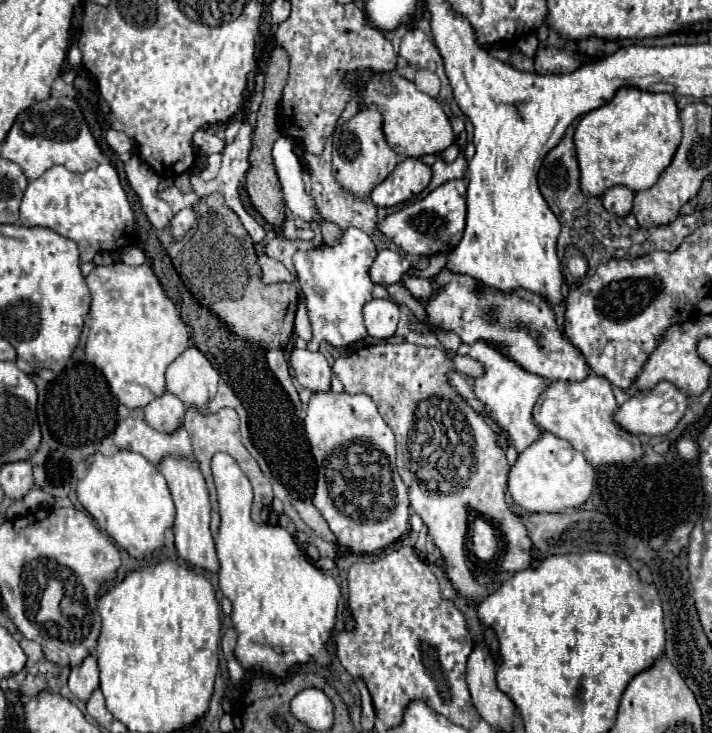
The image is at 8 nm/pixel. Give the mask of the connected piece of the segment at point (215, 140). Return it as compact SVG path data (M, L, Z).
M199 130L199 132L195 132L195 136L193 136L193 144L195 144L195 150L197 150L199 154L223 152L223 148L225 148L223 138L219 138L219 136L215 136L215 134L209 134L207 130Z

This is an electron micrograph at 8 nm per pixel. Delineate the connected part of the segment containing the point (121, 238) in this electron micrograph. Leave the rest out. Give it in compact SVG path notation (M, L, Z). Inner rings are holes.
M99 164L83 174L75 174L63 166L43 172L43 176L29 182L25 190L21 224L51 228L57 234L75 240L81 262L91 262L101 250L119 250L127 246L135 234L133 210L119 182L119 174L111 164Z

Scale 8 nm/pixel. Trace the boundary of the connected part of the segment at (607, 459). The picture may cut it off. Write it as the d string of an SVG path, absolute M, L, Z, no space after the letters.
M589 374L583 382L553 382L547 386L547 392L543 392L535 404L533 418L541 430L567 440L593 466L631 464L643 458L643 446L639 436L625 432L615 422L617 408L619 404L613 396L609 380Z

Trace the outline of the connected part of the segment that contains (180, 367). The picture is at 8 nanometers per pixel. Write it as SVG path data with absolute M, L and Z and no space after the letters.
M189 346L167 370L167 390L197 412L209 406L217 384L219 372L195 346Z

